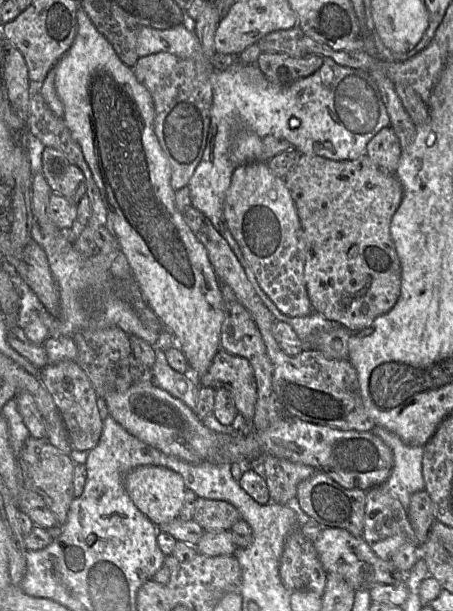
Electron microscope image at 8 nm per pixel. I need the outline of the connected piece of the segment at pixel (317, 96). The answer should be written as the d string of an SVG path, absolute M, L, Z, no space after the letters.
M323 58L322 66L315 73L286 88L269 83L256 64L242 64L238 59L227 70L214 70L211 83L213 103L208 141L202 159L187 185L192 206L201 211L228 242L255 292L276 321L288 323L305 344L305 349L315 349L314 335L317 332L331 331L342 325L326 319L316 311L303 317L291 317L279 311L260 288L226 225L223 205L236 169L229 159L230 145L235 134L246 128L261 138L269 135L282 137L289 141L299 154L335 161L356 159L366 153L367 143L379 130L390 126L390 118L380 91L369 72L339 65L331 58Z

